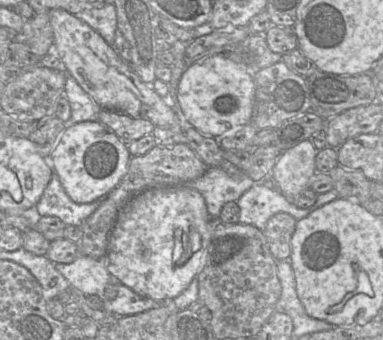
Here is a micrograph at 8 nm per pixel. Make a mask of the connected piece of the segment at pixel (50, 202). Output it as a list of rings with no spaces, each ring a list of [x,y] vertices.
[[[52,174],[51,180],[36,204],[36,210],[41,216],[55,216],[66,225],[81,226],[99,206],[101,201],[91,203],[75,203],[65,192],[57,174]]]

